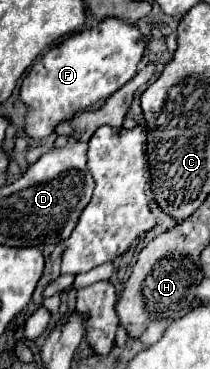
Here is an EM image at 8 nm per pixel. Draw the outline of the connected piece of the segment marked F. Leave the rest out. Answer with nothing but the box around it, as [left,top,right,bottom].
[20,18,144,140]

